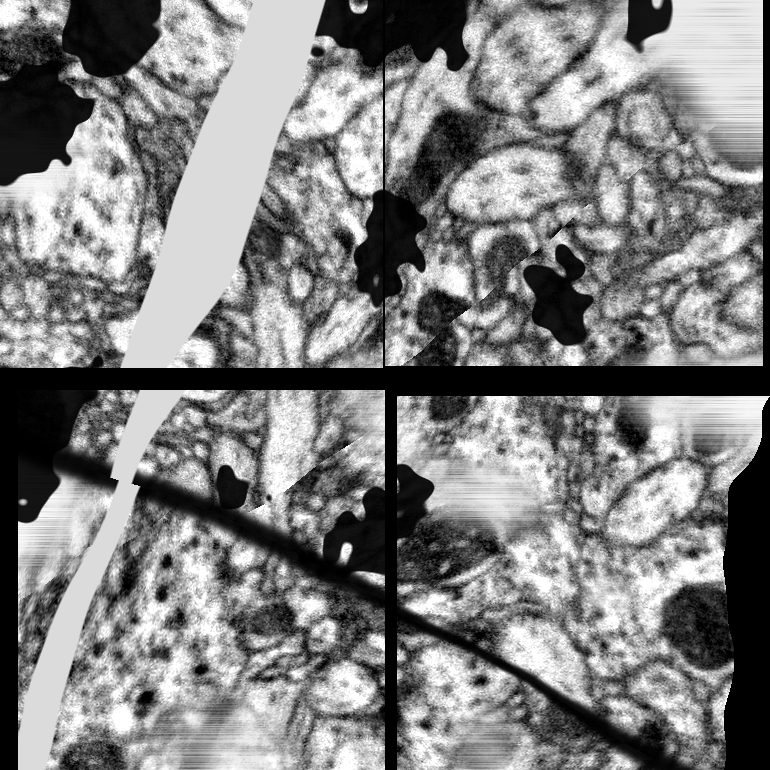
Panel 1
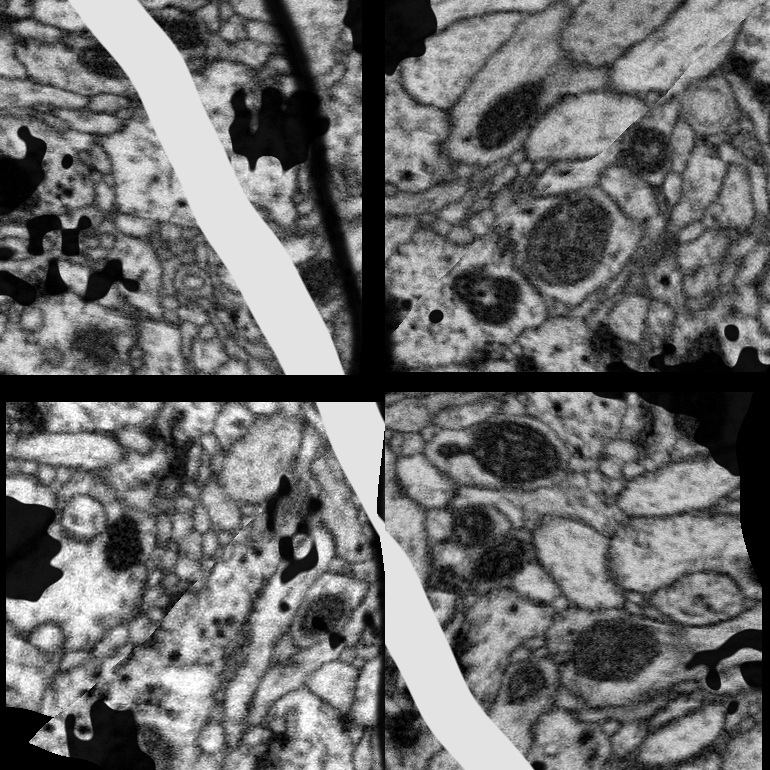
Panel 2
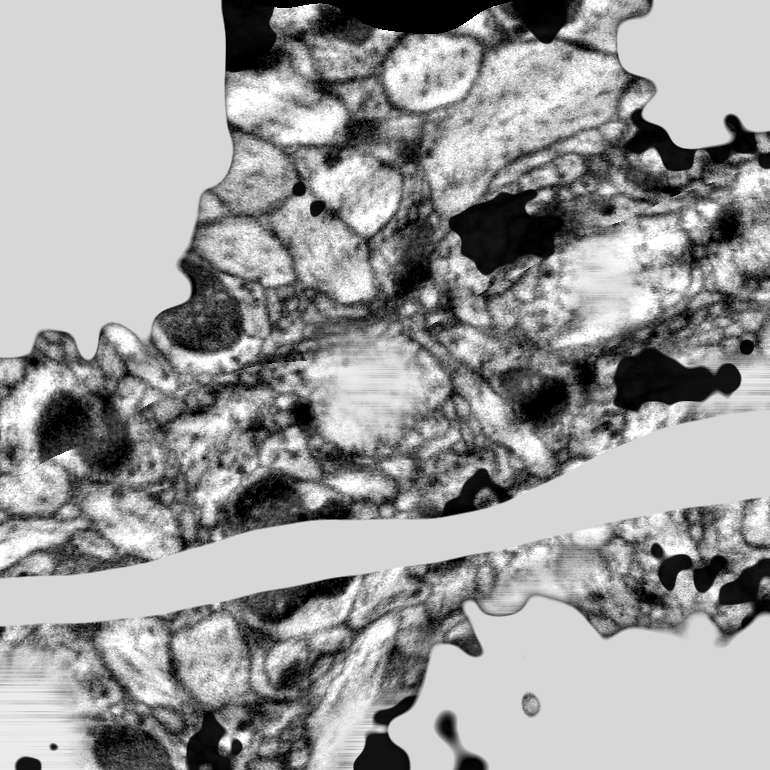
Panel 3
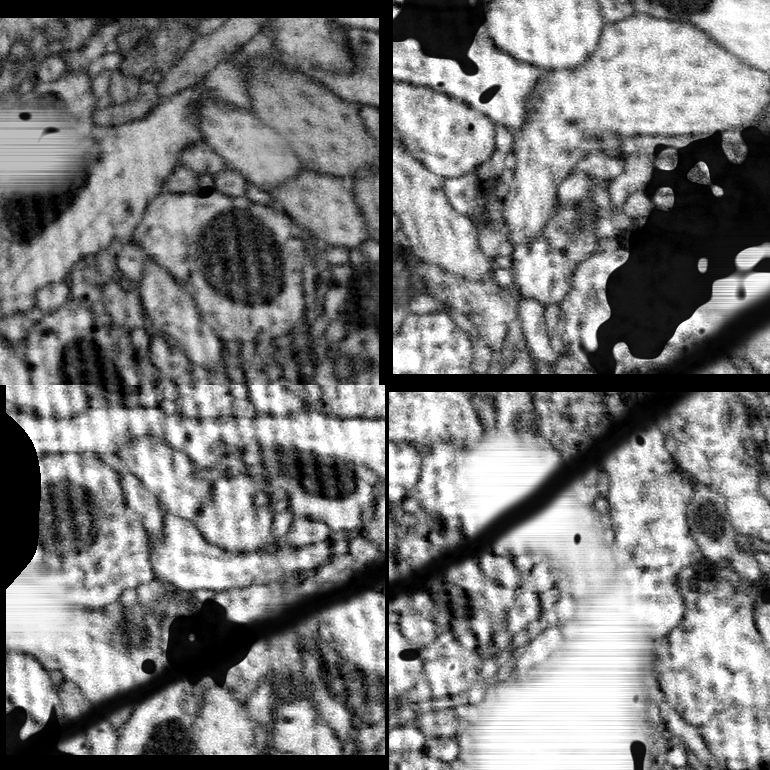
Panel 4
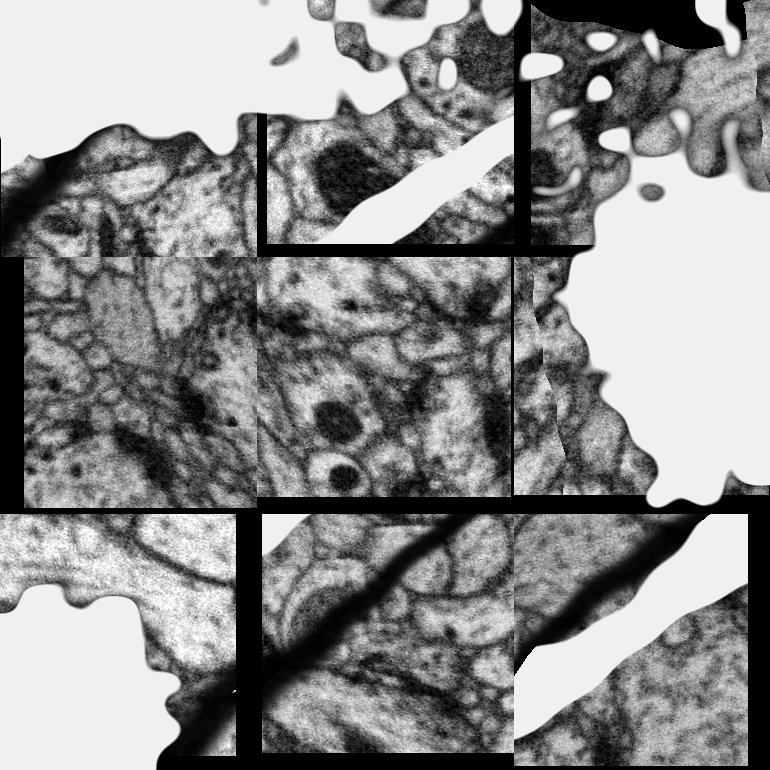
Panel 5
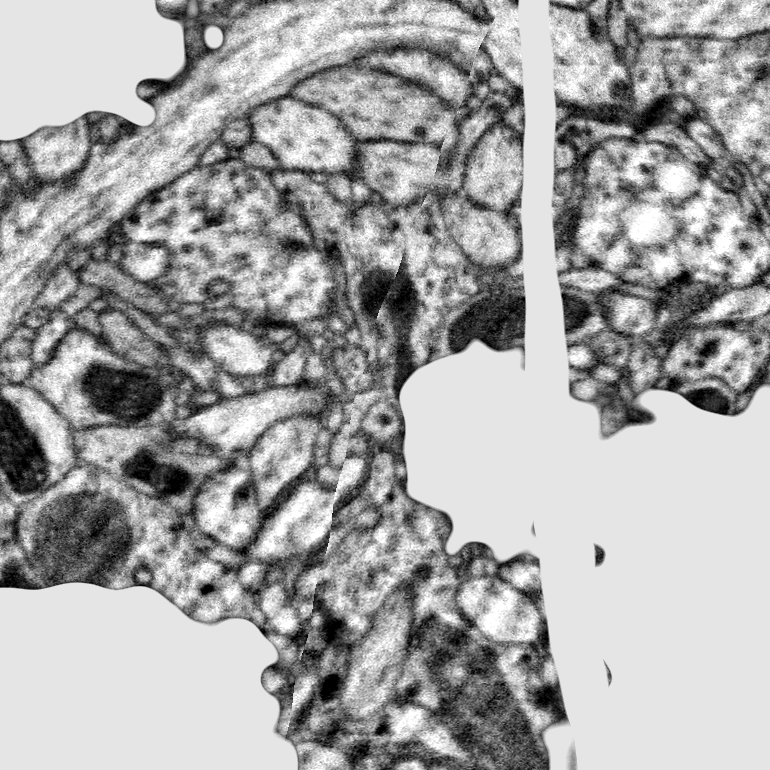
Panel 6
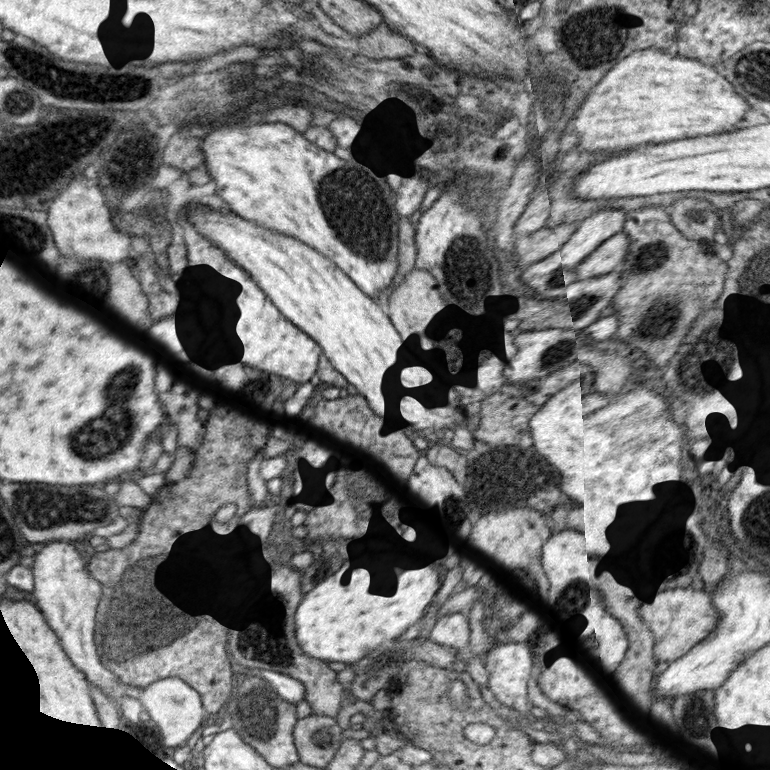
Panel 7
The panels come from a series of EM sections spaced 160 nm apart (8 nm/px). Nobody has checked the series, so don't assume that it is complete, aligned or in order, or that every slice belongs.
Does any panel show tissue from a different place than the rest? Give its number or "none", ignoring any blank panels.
7

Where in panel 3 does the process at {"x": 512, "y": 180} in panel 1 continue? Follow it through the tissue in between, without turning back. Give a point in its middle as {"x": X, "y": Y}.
{"x": 242, "y": 248}

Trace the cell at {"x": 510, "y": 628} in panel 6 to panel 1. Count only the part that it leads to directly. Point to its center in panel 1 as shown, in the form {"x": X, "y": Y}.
{"x": 342, "y": 688}

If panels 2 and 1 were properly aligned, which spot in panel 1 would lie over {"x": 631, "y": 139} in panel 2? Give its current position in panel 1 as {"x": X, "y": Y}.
{"x": 553, "y": 158}

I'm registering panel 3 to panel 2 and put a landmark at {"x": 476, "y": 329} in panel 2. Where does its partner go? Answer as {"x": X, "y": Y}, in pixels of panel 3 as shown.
{"x": 308, "y": 391}

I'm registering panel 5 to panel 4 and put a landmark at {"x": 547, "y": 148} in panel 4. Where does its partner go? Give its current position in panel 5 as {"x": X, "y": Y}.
{"x": 214, "y": 662}

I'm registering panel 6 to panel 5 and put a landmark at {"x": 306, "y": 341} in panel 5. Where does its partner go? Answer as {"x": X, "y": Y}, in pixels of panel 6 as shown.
{"x": 704, "y": 289}

